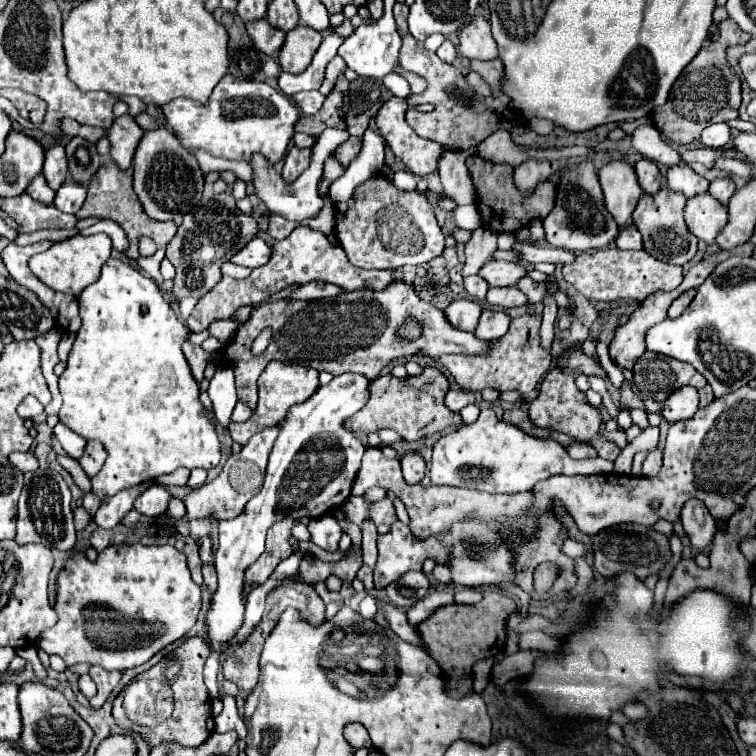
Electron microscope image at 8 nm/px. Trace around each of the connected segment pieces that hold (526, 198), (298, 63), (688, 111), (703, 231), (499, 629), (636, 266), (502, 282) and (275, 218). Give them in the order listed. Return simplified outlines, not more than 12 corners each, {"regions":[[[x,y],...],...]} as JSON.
{"regions":[[[467,156],[483,226],[517,232],[545,218],[555,184],[531,194],[513,184],[513,166]],[[309,26],[287,32],[281,68],[303,72],[323,36]],[[731,18],[675,80],[653,124],[675,144],[737,118],[741,82],[725,48],[747,36]],[[709,192],[687,200],[691,234],[711,244],[727,208]],[[499,590],[477,604],[447,604],[417,626],[451,676],[473,686],[471,668],[505,646],[517,604]],[[643,250],[581,252],[561,269],[589,300],[645,302],[683,268]],[[489,260],[479,276],[489,286],[515,286],[525,268]],[[271,214],[269,232],[283,240],[293,232],[295,222],[279,214]]]}

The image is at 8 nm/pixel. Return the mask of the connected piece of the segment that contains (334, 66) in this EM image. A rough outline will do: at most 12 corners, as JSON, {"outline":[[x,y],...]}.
{"outline":[[335,56],[325,70],[319,88],[325,96],[335,88],[339,74],[345,72],[341,56]]}

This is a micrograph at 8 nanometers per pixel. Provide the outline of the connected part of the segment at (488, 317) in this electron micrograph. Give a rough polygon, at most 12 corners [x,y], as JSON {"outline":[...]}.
{"outline":[[483,310],[475,336],[497,340],[509,330],[503,310]]}

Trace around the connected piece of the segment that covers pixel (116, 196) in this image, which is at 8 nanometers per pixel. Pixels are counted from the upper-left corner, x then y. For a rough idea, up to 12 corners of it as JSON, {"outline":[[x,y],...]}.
{"outline":[[105,156],[87,188],[79,218],[111,218],[139,258],[139,236],[165,246],[177,224],[143,212],[133,172]]}

